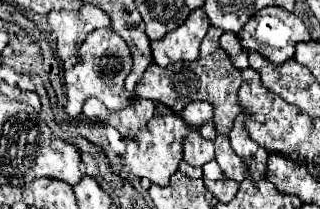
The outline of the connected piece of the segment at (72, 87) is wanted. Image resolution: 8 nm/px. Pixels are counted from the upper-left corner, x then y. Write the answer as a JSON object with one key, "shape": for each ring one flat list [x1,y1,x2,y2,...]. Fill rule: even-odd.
{"shape":[[111,28,93,30,79,48,77,64,65,72,67,114,71,112,69,116,79,116,83,102,91,96,101,100,107,108,117,108,117,110,133,104,135,96,127,94,123,88,123,80,129,74,129,70,131,70,131,54,125,40]]}

